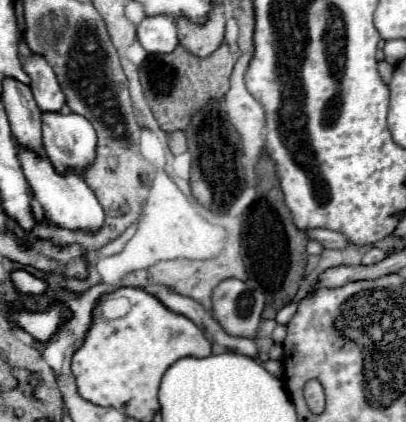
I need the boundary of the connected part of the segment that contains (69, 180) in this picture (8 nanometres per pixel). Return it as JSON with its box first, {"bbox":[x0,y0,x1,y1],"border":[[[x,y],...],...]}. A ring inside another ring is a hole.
{"bbox":[19,148,105,232],"border":[[[19,148],[19,160],[23,166],[25,178],[33,188],[35,198],[43,206],[43,212],[49,224],[55,224],[67,230],[85,230],[85,232],[97,232],[103,226],[103,220],[105,220],[103,208],[83,178],[79,178],[75,172],[69,172],[65,176],[57,174],[47,156],[33,156],[33,152],[25,152],[25,148]]]}

